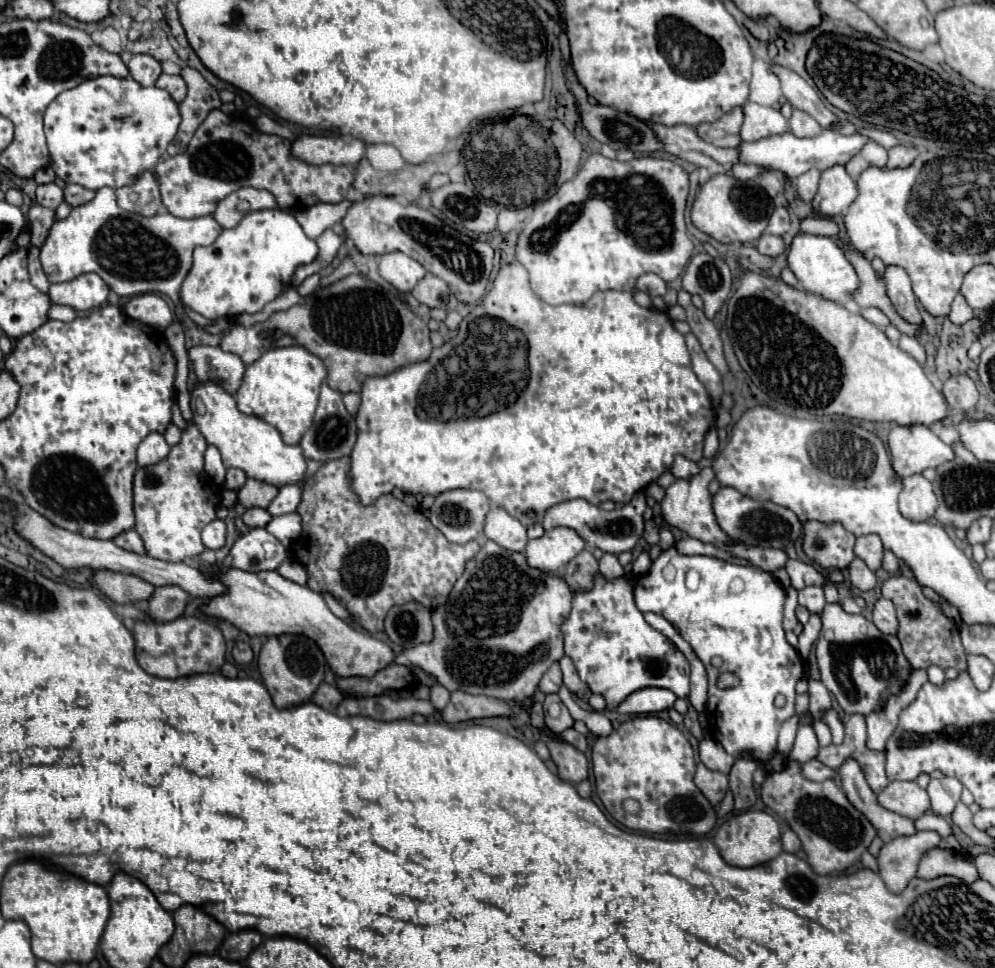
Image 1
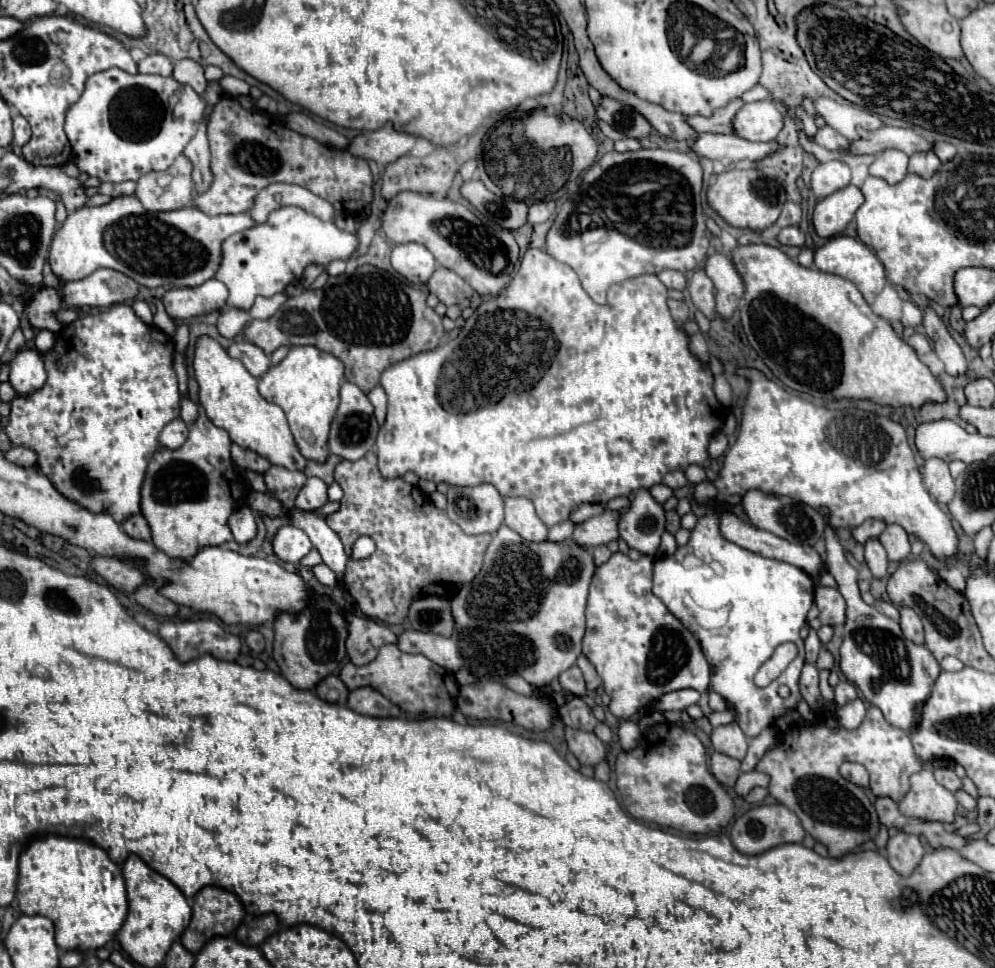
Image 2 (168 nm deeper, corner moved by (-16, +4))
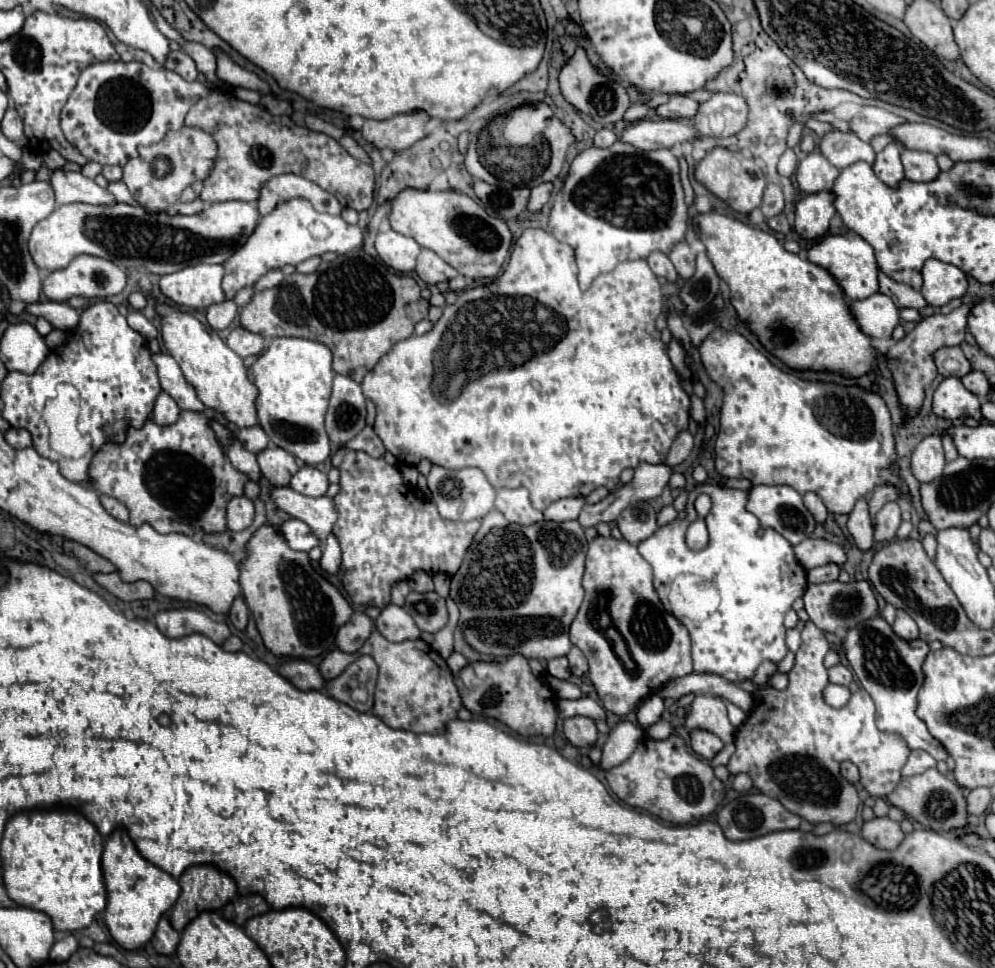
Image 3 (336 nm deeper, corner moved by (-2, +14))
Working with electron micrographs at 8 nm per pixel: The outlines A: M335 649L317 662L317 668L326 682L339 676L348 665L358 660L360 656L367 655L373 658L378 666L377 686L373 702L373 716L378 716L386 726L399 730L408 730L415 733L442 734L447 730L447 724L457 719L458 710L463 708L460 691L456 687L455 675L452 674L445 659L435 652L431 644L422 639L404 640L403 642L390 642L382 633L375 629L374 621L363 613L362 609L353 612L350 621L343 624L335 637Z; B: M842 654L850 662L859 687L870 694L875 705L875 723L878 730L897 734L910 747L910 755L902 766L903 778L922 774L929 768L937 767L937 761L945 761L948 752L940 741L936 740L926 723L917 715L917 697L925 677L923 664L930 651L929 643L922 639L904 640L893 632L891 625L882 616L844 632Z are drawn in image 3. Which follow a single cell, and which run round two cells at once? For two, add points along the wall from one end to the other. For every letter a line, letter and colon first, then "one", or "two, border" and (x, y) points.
A: two, border (374, 628), (360, 649), (350, 653), (336, 648)
B: two, border (910, 751), (912, 749), (924, 749), (937, 760)

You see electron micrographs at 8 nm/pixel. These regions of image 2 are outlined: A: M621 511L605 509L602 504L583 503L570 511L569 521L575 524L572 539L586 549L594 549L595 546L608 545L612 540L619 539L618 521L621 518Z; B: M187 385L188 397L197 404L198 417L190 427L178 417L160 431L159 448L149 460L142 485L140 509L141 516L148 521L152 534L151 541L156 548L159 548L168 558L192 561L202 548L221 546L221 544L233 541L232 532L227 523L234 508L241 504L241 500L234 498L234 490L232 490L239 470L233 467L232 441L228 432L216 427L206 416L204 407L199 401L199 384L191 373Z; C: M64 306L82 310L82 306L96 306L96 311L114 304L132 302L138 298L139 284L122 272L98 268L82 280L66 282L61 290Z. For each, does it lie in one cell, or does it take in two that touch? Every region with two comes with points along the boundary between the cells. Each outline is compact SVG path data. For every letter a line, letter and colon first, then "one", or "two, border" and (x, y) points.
A: two, border (605, 509), (603, 512), (575, 524)
B: two, border (189, 427), (187, 437), (177, 448), (159, 447)
C: one

